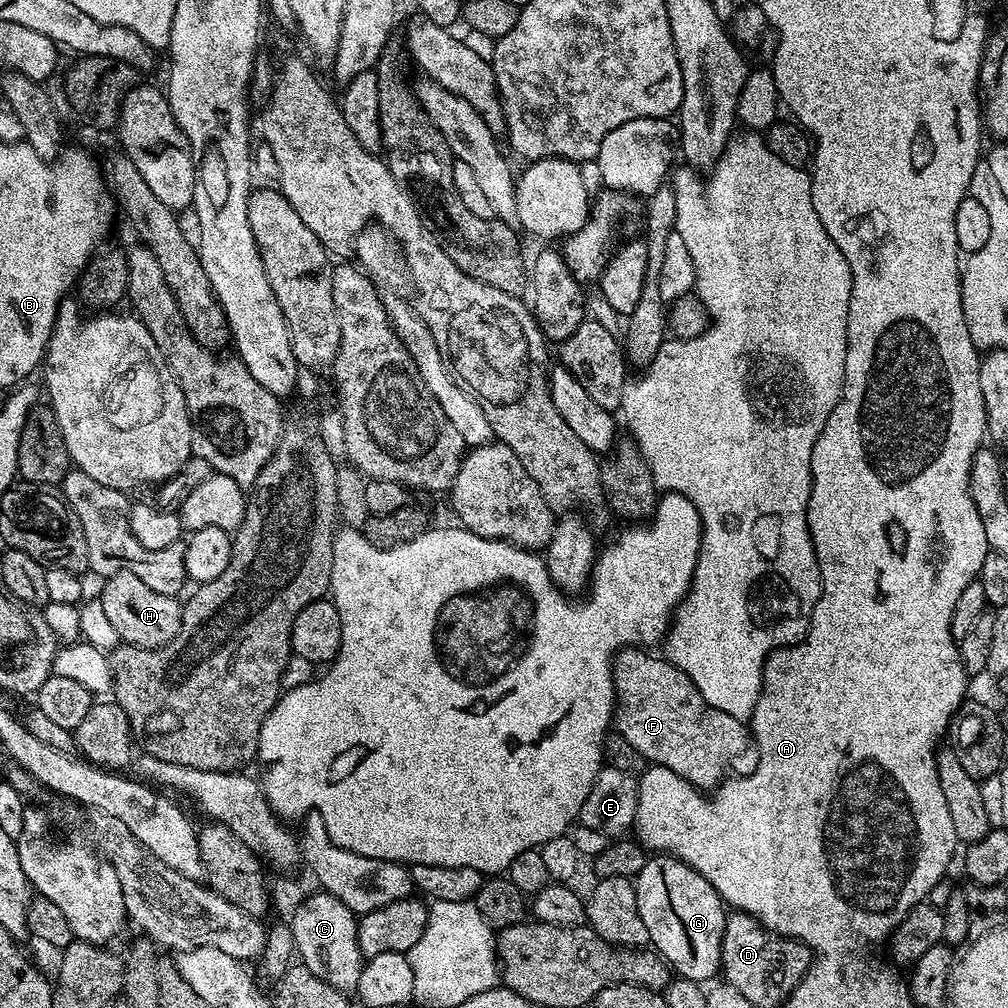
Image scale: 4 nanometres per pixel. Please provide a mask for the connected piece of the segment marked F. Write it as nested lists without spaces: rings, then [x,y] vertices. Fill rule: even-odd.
[[[640,646],[630,648],[621,648],[615,656],[612,657],[612,685],[616,691],[616,707],[614,709],[614,728],[619,732],[622,738],[626,738],[626,742],[630,742],[630,746],[634,746],[634,750],[638,750],[638,754],[642,754],[642,758],[649,765],[657,768],[665,768],[666,770],[674,770],[674,774],[678,774],[686,782],[690,782],[693,788],[701,790],[712,790],[717,787],[725,779],[724,771],[728,768],[728,763],[743,750],[749,747],[750,732],[746,727],[745,721],[734,718],[730,714],[726,714],[722,710],[718,710],[714,706],[710,706],[706,702],[706,698],[702,698],[702,694],[698,694],[698,690],[694,686],[694,682],[690,682],[690,678],[682,670],[678,670],[663,655],[651,656],[651,651],[645,650]]]

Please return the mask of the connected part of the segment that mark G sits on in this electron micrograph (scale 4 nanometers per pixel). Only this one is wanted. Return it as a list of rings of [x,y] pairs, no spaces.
[[[656,854],[645,859],[642,870],[634,877],[638,914],[646,922],[646,930],[651,947],[668,961],[671,971],[677,977],[692,980],[703,985],[712,975],[721,971],[720,947],[726,919],[726,905],[719,894],[710,886],[702,874],[698,874],[688,864],[683,864],[675,856]]]

